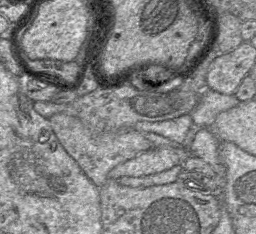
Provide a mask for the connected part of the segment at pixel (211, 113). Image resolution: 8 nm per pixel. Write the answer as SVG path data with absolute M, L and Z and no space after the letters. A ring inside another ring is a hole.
M207 88L201 93L200 100L191 113L193 124L201 128L210 128L221 112L239 103L235 95L225 95Z

